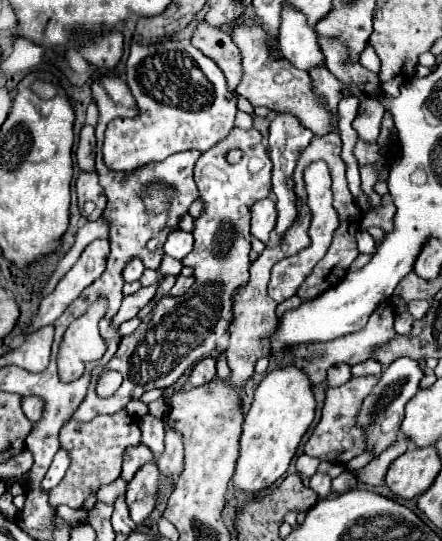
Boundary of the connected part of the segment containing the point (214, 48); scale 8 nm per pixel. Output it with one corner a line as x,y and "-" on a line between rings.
200,23
198,29
194,31
192,45
196,45
202,53
206,53
210,59
214,59
220,69
224,69
228,89
230,89
232,95
238,97
238,109
242,109
246,113
252,113
250,101
236,93
236,85
242,79
242,65
240,65
240,51
236,49
230,35
222,29

